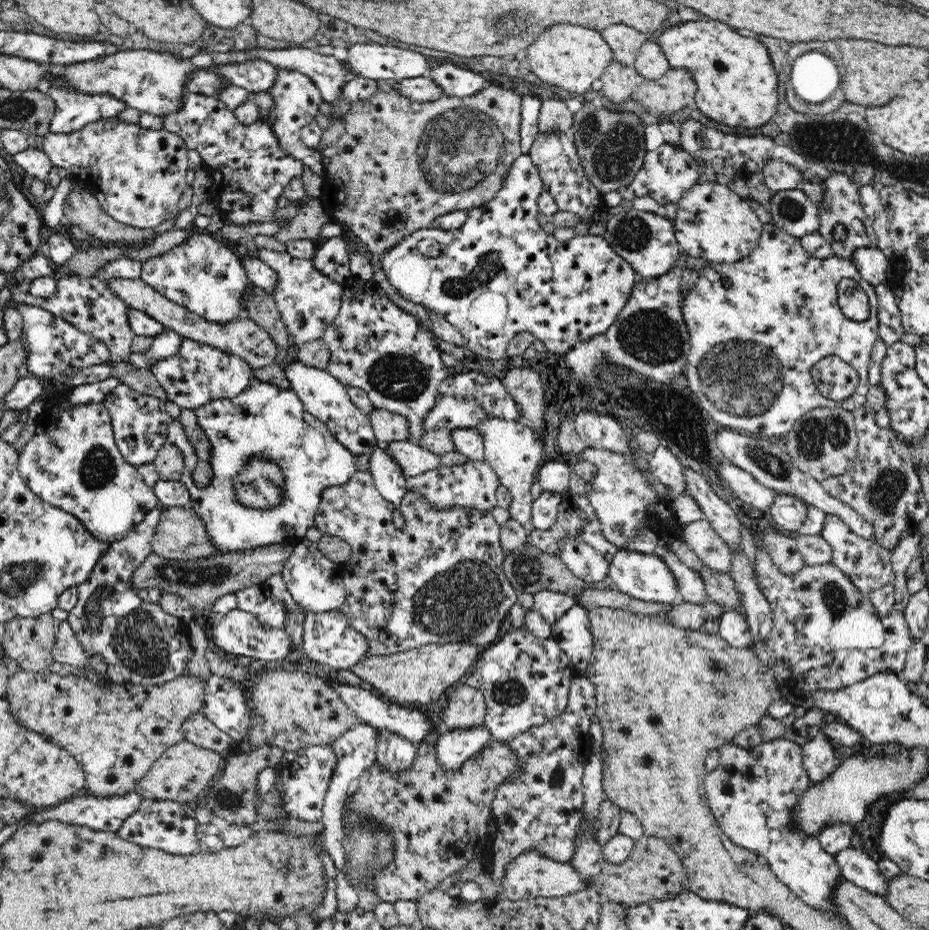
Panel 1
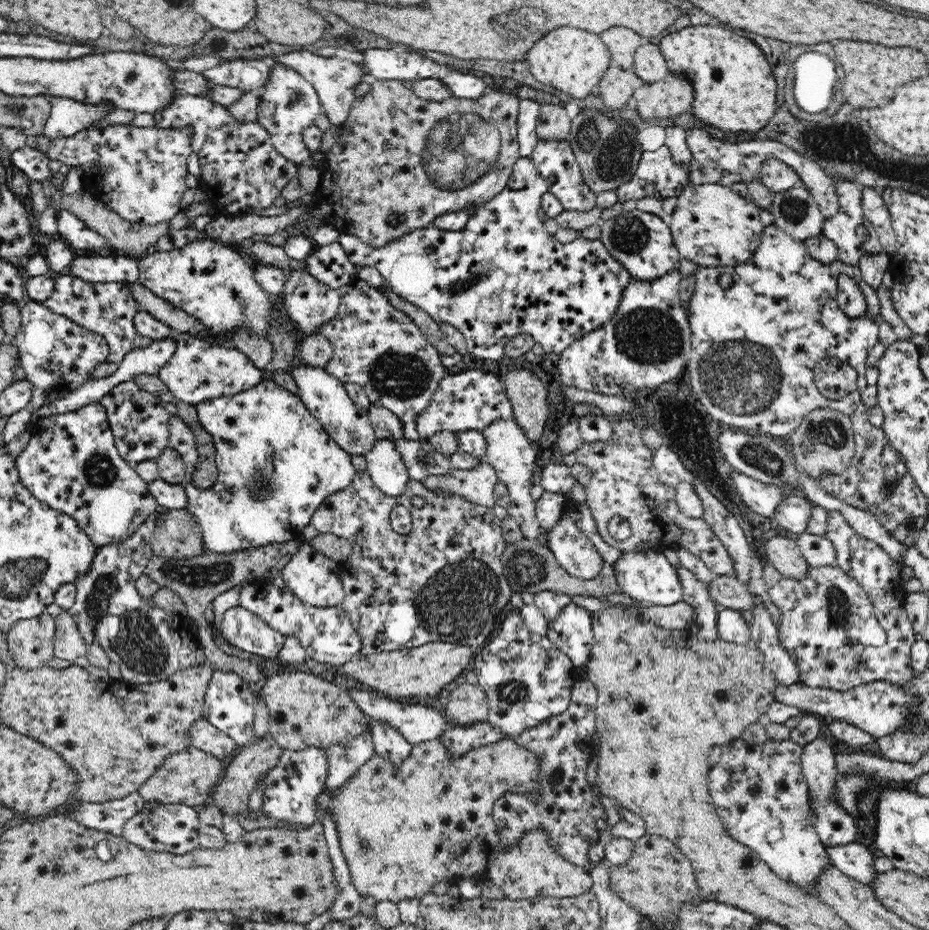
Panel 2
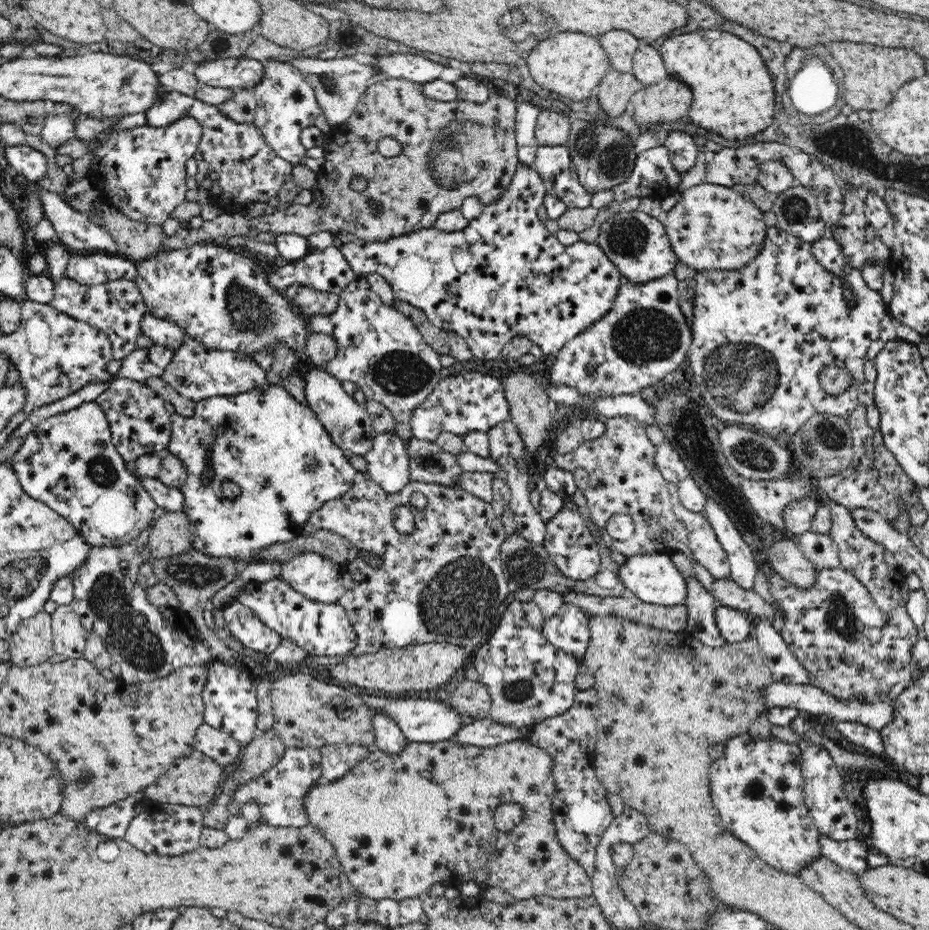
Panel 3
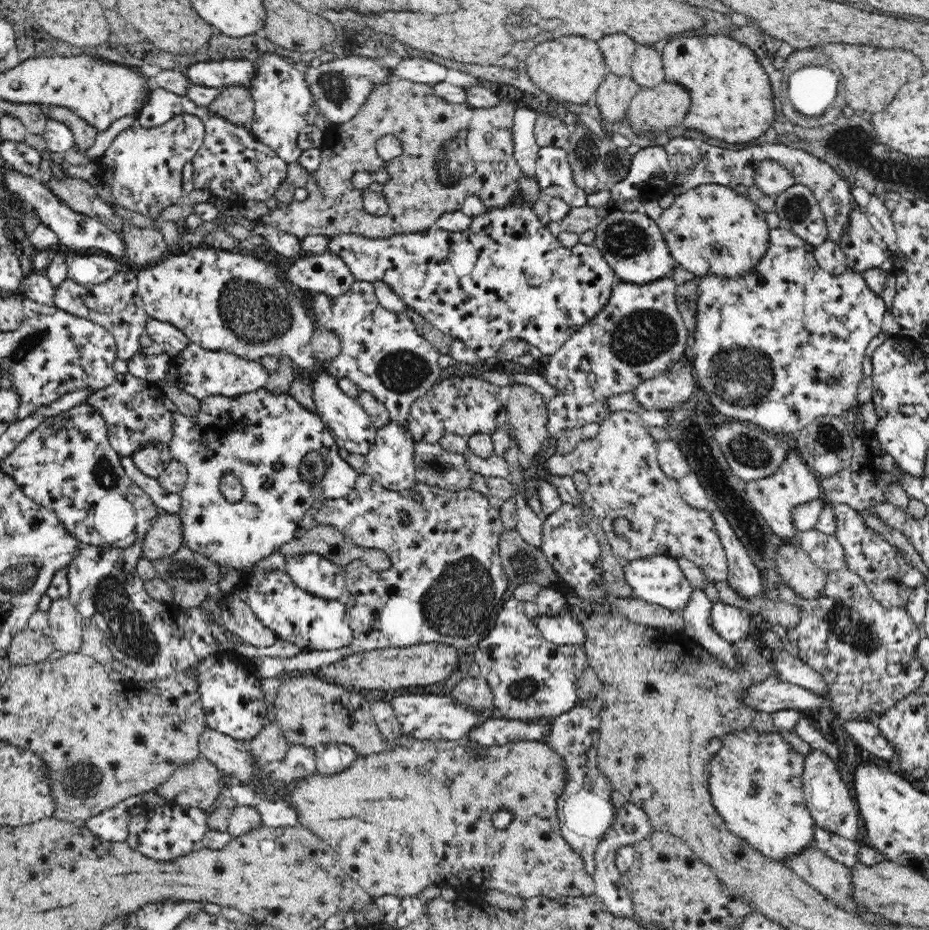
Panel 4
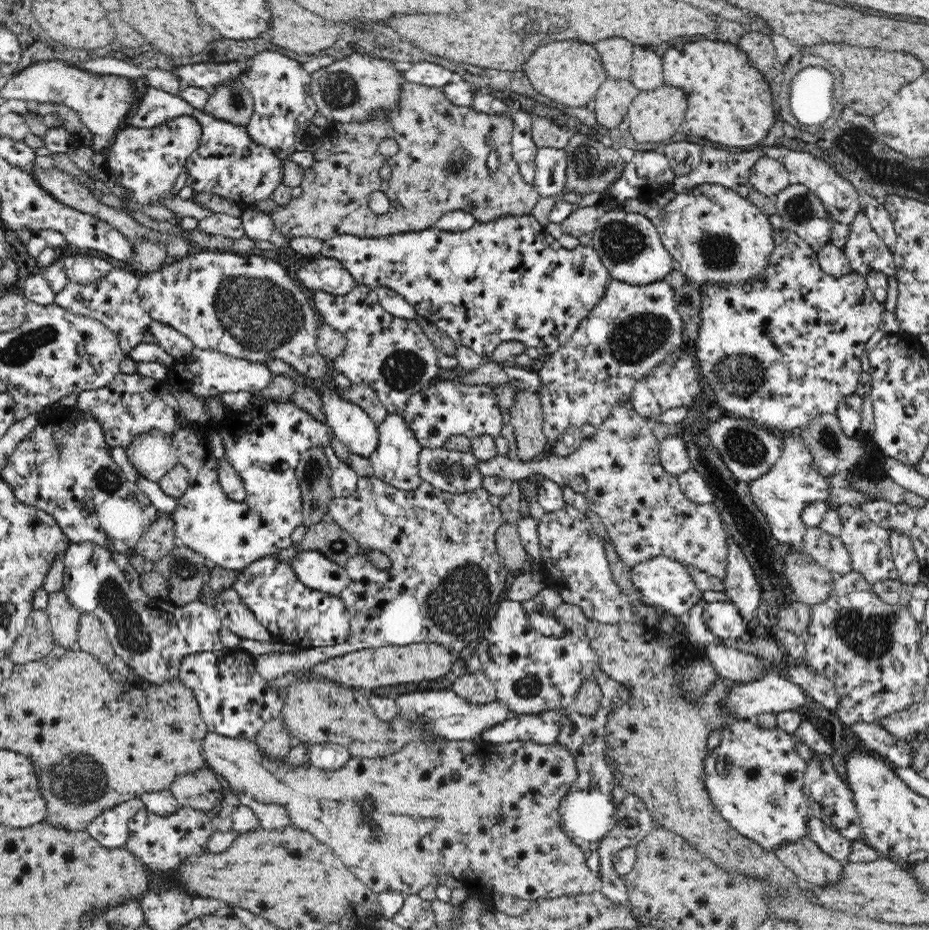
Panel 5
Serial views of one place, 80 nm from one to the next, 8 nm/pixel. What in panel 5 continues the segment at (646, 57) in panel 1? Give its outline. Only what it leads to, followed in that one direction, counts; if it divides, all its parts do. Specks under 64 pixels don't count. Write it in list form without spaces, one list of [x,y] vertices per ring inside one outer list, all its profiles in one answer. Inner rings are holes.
[[[635,45],[628,79],[642,92],[656,90],[665,84],[663,62],[653,48]]]

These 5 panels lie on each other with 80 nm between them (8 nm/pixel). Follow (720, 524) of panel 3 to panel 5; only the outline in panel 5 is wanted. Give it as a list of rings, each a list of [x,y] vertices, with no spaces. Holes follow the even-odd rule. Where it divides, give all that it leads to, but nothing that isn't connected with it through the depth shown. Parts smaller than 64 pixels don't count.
[[[730,536],[727,541],[729,542],[729,557],[727,572],[723,579],[724,592],[727,600],[737,606],[747,628],[752,618],[757,616],[760,586],[758,586],[758,580],[754,576],[750,563],[742,554],[736,537]]]

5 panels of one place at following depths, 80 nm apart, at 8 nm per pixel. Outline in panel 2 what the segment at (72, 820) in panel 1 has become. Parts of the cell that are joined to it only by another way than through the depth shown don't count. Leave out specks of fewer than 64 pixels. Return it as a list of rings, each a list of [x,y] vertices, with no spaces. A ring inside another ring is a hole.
[[[134,792],[122,800],[112,800],[104,804],[82,804],[71,813],[68,806],[65,806],[61,813],[68,814],[82,824],[82,827],[122,837],[126,821],[144,806],[143,797],[139,792]]]

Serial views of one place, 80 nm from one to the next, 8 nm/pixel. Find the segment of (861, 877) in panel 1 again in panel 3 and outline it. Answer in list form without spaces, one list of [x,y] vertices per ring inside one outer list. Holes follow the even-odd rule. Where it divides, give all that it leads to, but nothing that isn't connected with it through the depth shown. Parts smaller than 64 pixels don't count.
[[[820,835],[818,840],[821,854],[833,860],[844,870],[855,875],[860,874],[862,870],[868,870],[866,852],[870,851],[870,845],[862,841],[860,837],[855,840],[838,841]]]

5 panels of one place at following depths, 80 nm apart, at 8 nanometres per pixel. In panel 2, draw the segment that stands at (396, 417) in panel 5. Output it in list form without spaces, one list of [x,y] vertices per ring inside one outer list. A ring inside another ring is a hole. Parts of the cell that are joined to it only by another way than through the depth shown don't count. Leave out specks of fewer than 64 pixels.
[[[378,439],[365,459],[371,479],[384,494],[394,497],[404,492],[409,472],[394,441]]]

